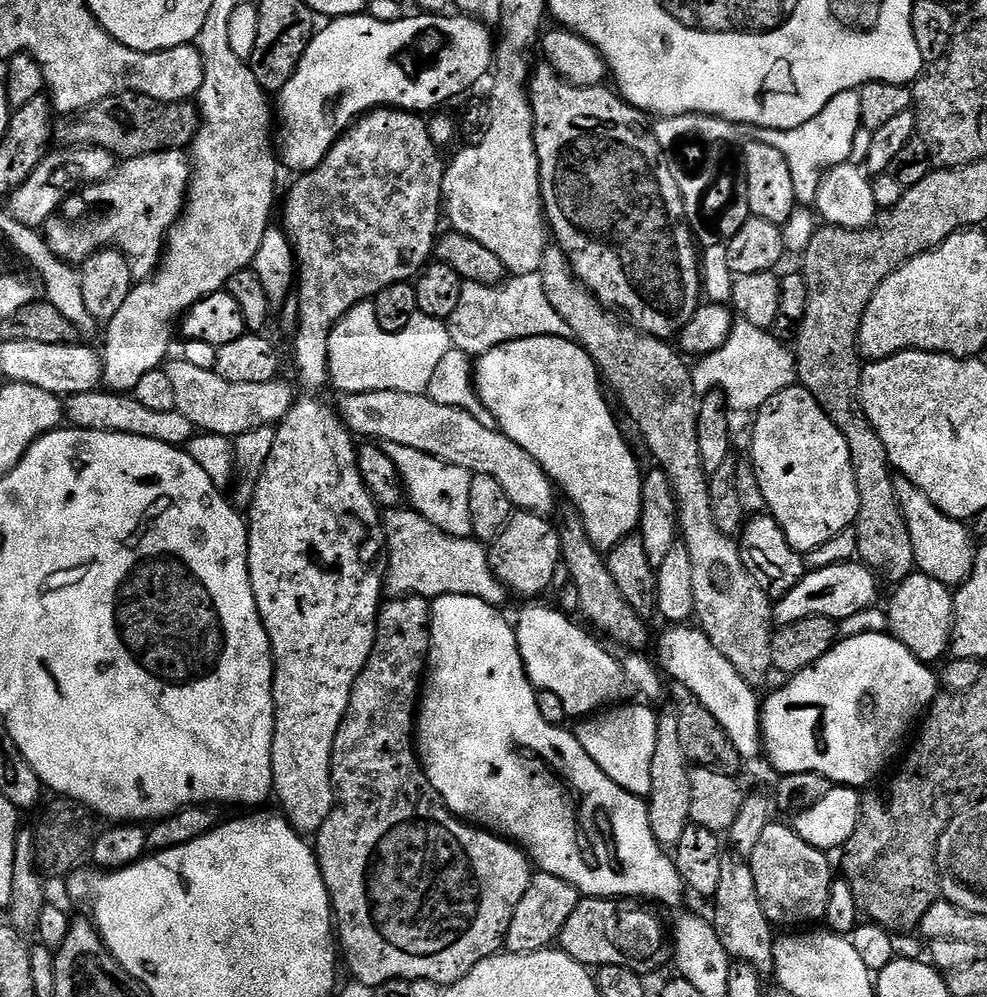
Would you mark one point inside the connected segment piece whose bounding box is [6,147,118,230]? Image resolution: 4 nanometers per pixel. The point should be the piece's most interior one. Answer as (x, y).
(61, 174)

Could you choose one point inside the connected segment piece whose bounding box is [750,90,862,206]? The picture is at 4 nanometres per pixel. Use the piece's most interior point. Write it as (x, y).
(828, 140)

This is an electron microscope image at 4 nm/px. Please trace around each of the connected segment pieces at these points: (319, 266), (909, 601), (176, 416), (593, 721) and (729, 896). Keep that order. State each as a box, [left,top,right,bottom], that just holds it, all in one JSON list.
[[282,108,445,392],[886,570,953,666],[63,390,194,448],[574,704,657,798],[710,854,776,974]]

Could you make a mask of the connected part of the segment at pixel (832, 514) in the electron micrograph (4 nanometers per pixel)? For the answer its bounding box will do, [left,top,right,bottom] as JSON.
[752,386,860,554]

